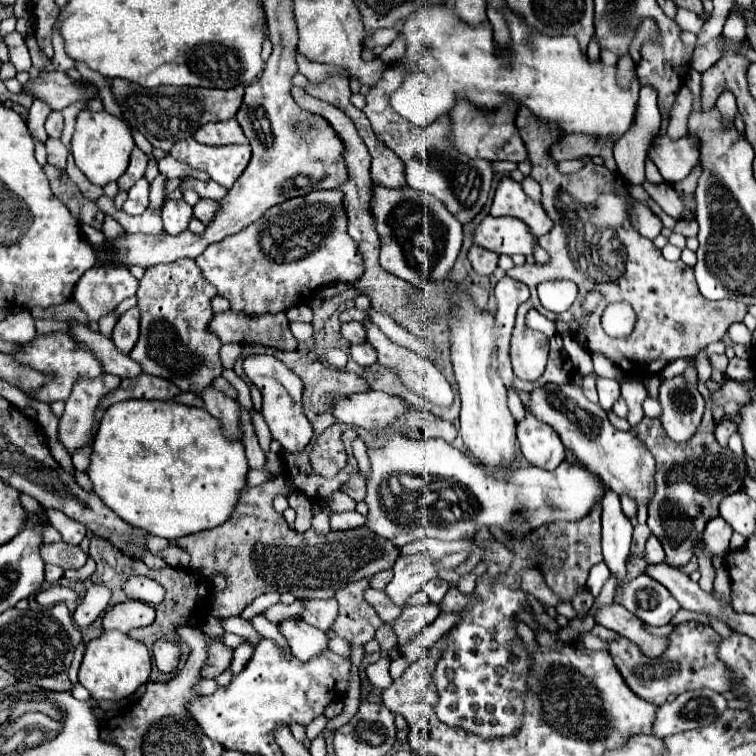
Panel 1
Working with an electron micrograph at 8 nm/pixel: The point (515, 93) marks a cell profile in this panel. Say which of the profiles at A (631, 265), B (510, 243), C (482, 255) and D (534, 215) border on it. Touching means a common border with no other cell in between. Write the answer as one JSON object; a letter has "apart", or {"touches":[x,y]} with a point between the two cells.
{"A":{"touches":[533,116]},"B":"apart","C":"apart","D":"apart"}

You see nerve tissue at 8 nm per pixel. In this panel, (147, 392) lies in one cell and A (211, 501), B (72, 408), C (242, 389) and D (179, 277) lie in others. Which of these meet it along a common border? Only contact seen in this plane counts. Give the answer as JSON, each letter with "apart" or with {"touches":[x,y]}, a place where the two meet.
{"A":{"touches":[131,399]},"B":{"touches":[103,397]},"C":"apart","D":{"touches":[164,379]}}

